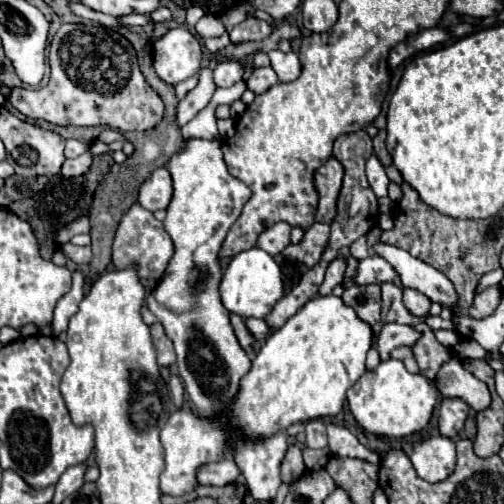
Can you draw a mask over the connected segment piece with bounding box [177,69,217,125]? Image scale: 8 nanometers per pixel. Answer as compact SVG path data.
M201 69L199 71L199 85L187 93L185 99L179 101L177 107L177 123L185 125L189 123L203 107L209 105L213 93L215 93L215 83L213 83L213 73L211 69Z

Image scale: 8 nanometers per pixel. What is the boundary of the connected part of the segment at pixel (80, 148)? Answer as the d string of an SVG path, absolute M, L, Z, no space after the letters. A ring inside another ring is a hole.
M67 139L65 157L79 157L85 149L87 149L87 143L83 143L83 141L79 141L79 139Z

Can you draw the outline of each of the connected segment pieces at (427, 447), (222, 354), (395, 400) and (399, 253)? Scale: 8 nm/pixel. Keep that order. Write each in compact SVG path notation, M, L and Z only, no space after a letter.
M427 437L409 455L417 475L429 483L443 481L455 467L455 441L447 437Z
M187 139L185 147L171 155L167 169L173 179L173 199L163 225L175 243L175 255L147 297L147 307L175 345L177 371L197 413L201 417L229 415L241 377L251 369L251 357L241 349L229 323L229 311L221 303L219 281L223 273L217 255L251 191L229 175L219 139Z
M397 359L381 361L377 369L365 371L357 379L357 383L347 391L347 403L357 423L373 435L393 439L409 437L425 429L433 415L437 399L439 399L437 387L425 375L409 373L405 365Z
M377 241L377 245L373 245L371 249L379 257L389 261L389 265L393 265L393 269L397 271L397 275L401 277L401 283L405 287L417 289L417 291L425 293L431 301L437 301L443 307L455 309L455 301L457 301L455 289L441 271L433 269L431 265L427 265L421 259L415 259L407 251L395 247L395 245L387 245L383 241Z

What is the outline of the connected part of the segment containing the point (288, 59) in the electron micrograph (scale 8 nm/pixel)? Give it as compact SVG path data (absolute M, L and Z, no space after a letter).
M275 49L275 51L269 51L267 55L271 59L271 67L279 75L279 81L295 81L299 77L301 65L299 65L299 59L297 59L297 55L293 51L283 53L283 51Z

